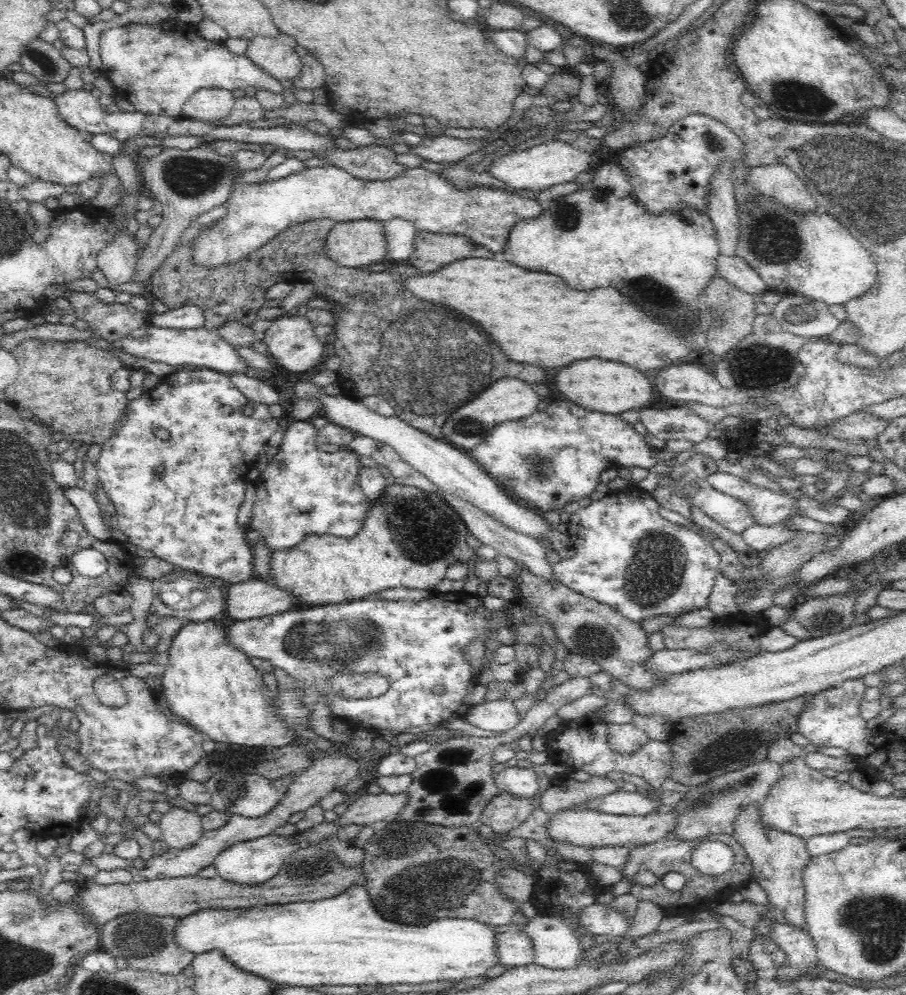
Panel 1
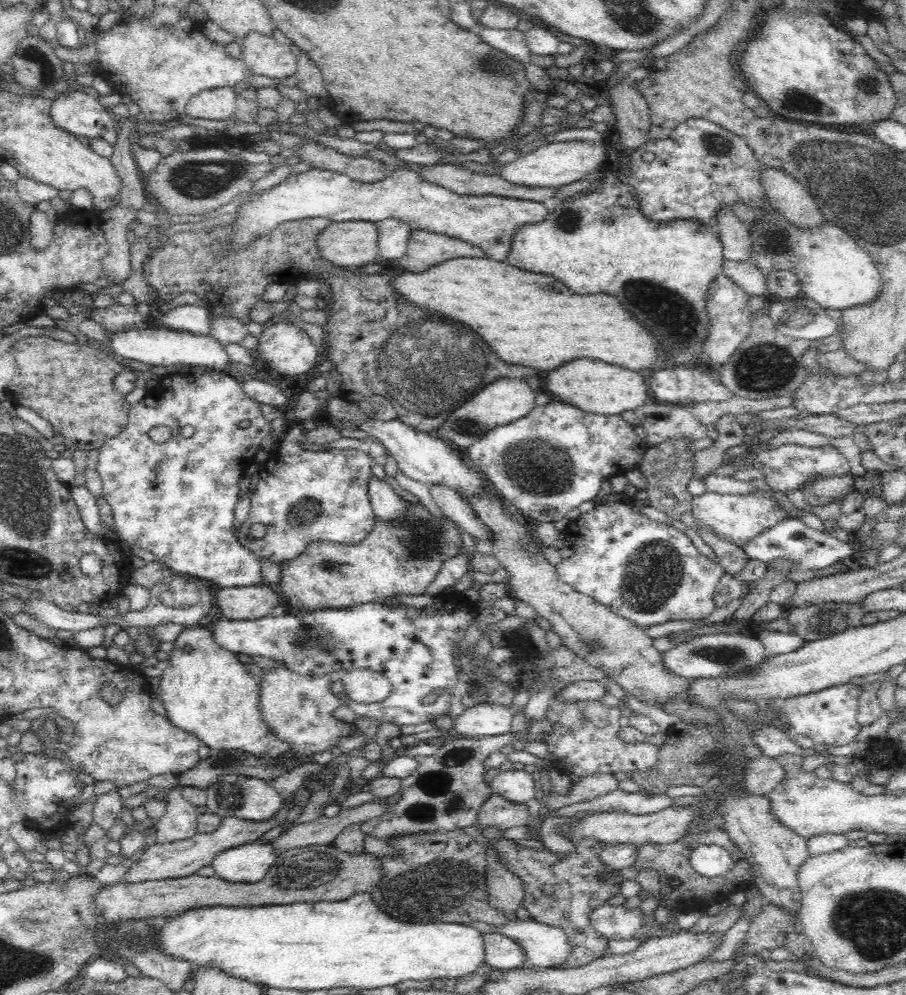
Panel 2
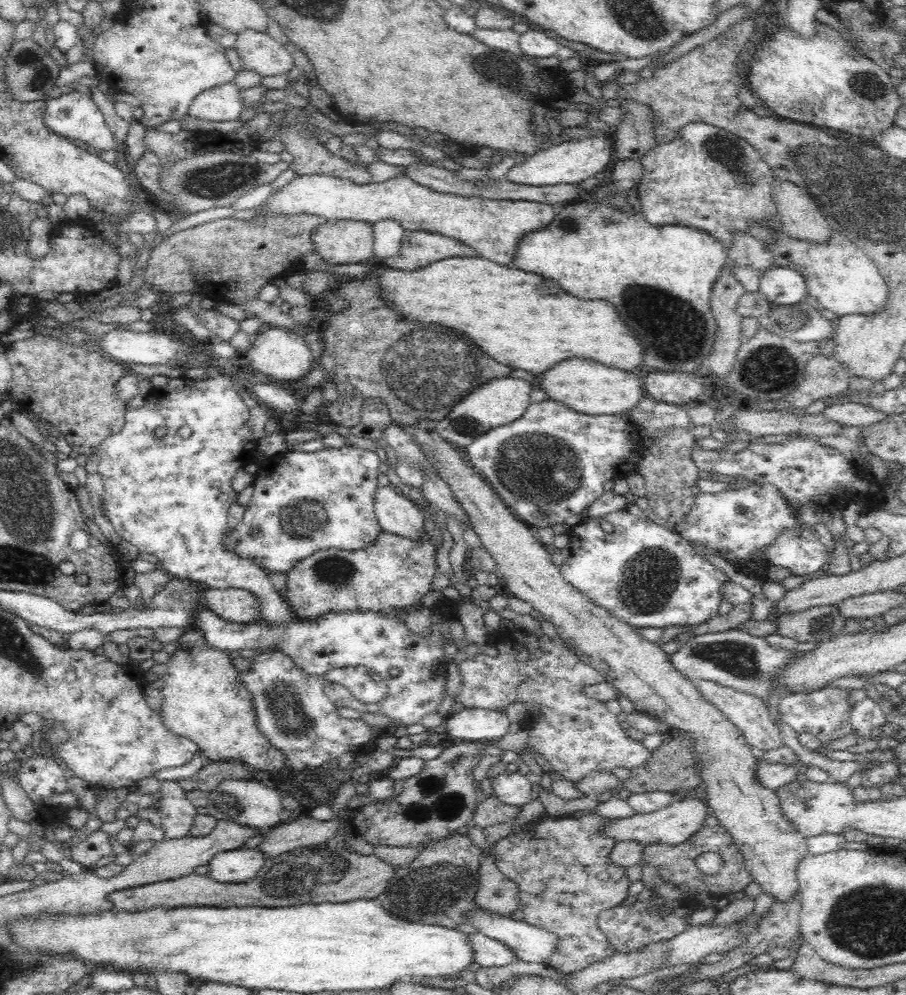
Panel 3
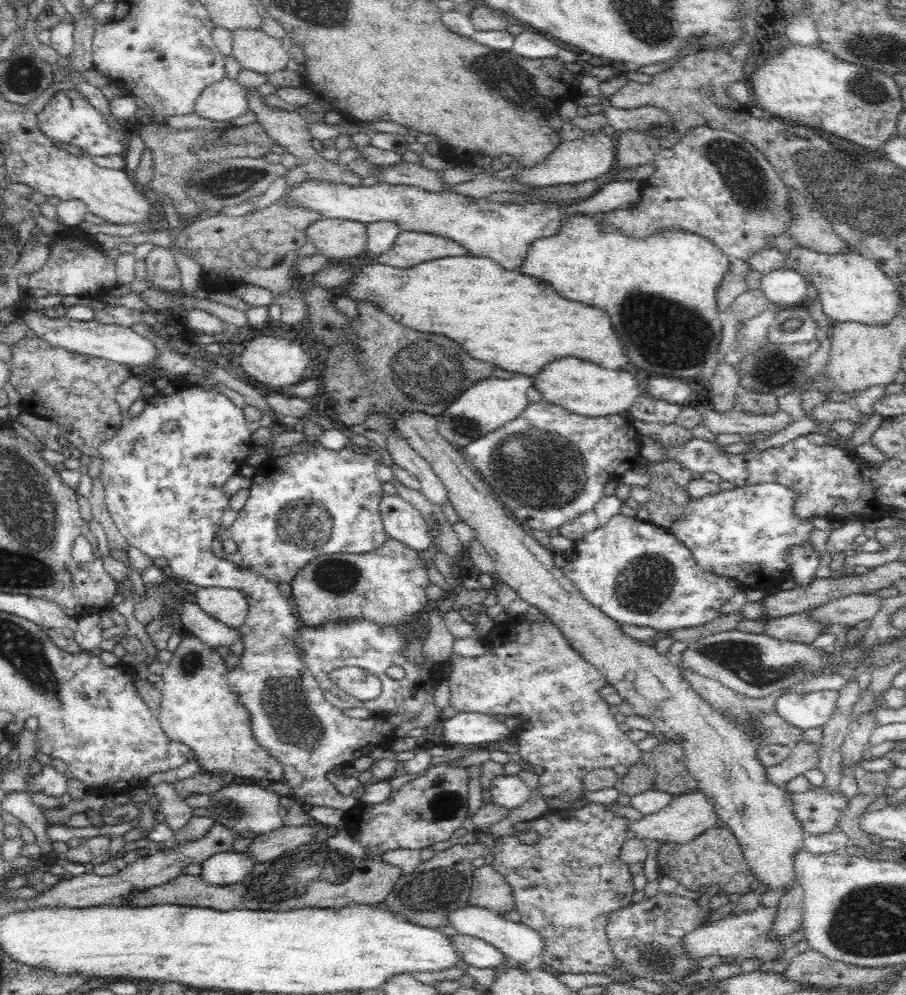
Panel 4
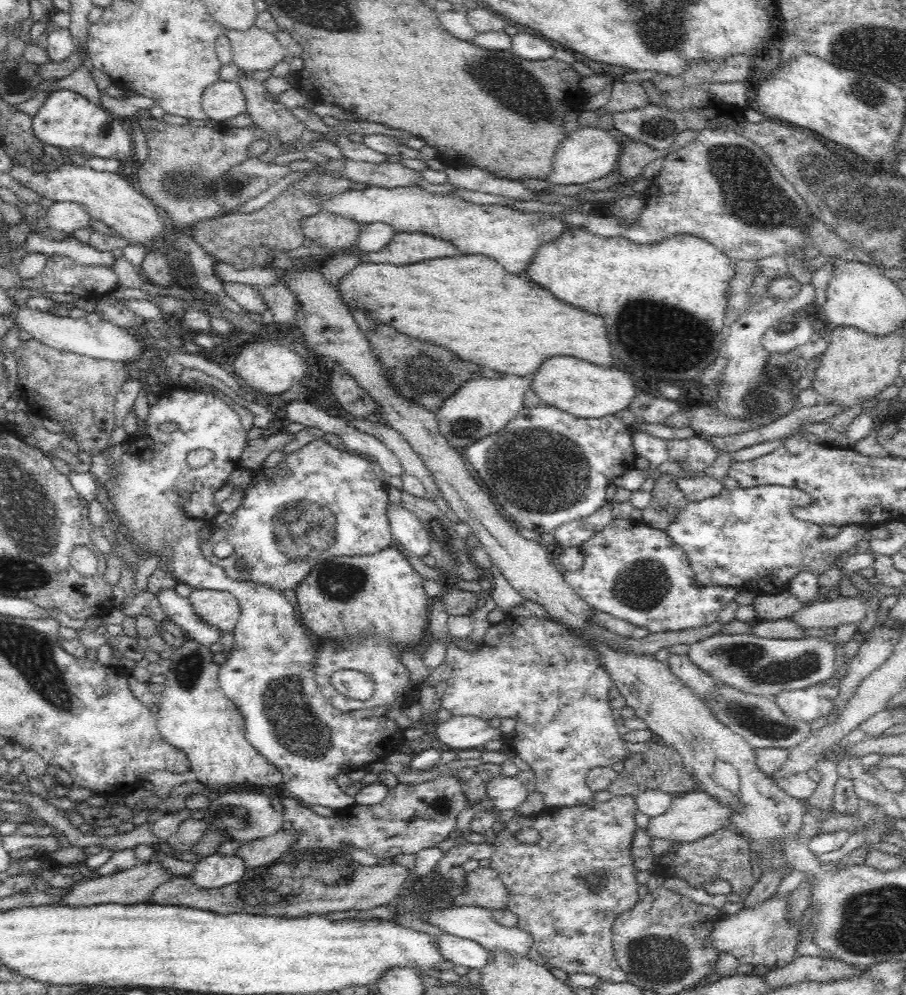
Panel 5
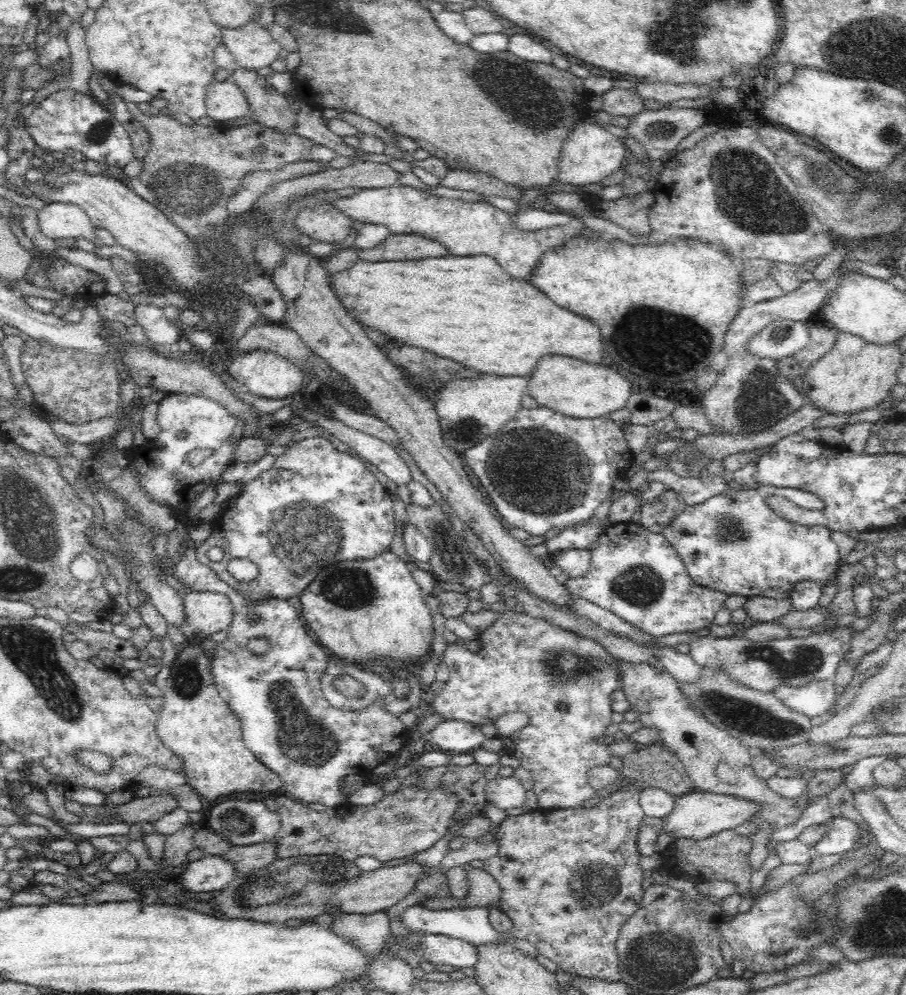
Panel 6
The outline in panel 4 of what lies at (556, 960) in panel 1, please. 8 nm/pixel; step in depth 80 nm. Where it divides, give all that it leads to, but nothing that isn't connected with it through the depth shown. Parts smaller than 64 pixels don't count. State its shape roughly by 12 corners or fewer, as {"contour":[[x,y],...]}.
{"contour":[[468,905],[450,926],[497,946],[513,962],[534,964],[544,939],[529,926]]}

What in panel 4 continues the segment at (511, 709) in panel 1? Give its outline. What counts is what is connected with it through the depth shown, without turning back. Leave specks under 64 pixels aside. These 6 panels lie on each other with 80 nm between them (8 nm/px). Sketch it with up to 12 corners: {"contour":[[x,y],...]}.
{"contour":[[457,712],[440,738],[463,747],[502,742],[512,734],[494,714]]}

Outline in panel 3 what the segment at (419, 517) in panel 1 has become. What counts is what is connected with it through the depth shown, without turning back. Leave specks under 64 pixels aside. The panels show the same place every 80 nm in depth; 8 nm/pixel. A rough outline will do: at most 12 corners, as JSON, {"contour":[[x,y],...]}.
{"contour":[[424,529],[296,562],[297,617],[420,605],[439,571]]}

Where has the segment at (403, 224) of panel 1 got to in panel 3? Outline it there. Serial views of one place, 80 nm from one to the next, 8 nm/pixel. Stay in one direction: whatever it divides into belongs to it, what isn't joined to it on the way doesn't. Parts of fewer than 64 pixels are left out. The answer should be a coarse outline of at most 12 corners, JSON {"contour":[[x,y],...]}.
{"contour":[[392,219],[371,225],[373,254],[397,255],[407,232]]}

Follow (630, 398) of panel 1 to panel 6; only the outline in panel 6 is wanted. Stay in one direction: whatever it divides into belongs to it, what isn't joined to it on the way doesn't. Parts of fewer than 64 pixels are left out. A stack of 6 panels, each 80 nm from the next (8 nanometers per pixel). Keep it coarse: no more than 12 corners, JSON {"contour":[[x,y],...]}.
{"contour":[[546,356],[526,393],[573,418],[624,408],[626,376],[566,356]]}

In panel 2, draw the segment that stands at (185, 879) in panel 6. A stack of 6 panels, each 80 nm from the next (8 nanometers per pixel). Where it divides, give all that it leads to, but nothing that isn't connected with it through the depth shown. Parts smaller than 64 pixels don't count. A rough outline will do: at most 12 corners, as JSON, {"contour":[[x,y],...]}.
{"contour":[[255,841],[224,850],[211,866],[228,882],[258,882],[282,853]]}

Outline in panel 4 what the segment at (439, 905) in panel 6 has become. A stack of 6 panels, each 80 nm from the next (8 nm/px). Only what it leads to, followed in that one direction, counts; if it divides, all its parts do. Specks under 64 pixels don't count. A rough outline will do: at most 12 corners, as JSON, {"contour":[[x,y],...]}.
{"contour":[[491,865],[473,872],[468,905],[498,915],[516,908],[513,888]]}

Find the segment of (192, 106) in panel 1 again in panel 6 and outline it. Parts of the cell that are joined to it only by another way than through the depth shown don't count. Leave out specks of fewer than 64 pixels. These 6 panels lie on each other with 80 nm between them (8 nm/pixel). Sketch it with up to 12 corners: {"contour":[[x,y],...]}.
{"contour":[[232,78],[206,86],[207,115],[220,122],[250,115]]}

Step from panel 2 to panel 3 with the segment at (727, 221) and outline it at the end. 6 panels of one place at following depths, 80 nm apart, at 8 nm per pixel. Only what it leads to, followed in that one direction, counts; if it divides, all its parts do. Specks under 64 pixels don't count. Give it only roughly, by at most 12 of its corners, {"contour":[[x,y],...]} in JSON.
{"contour":[[734,232],[730,263],[765,271],[772,253],[746,232]]}

